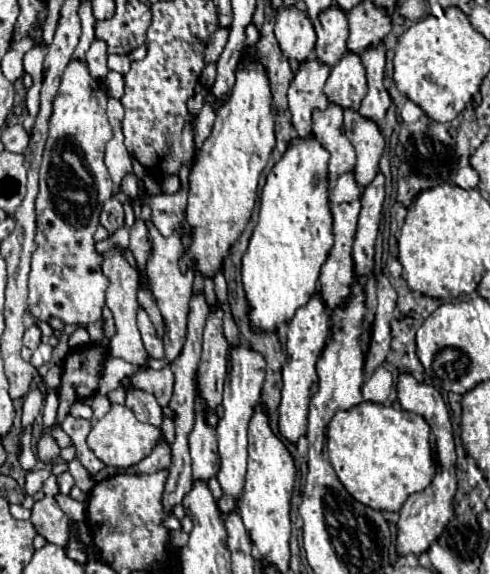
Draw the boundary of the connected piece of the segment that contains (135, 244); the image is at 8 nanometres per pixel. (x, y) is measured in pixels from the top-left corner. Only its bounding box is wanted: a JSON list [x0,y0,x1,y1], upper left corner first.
[128,219,150,289]

